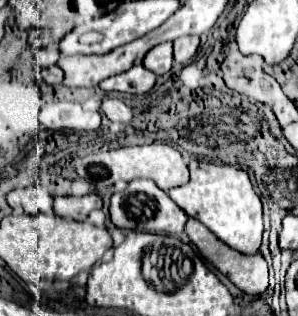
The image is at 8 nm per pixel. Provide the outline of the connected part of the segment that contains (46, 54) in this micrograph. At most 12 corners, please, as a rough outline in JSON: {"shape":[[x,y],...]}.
{"shape":[[57,47],[35,51],[39,67],[51,67],[59,59]]}

